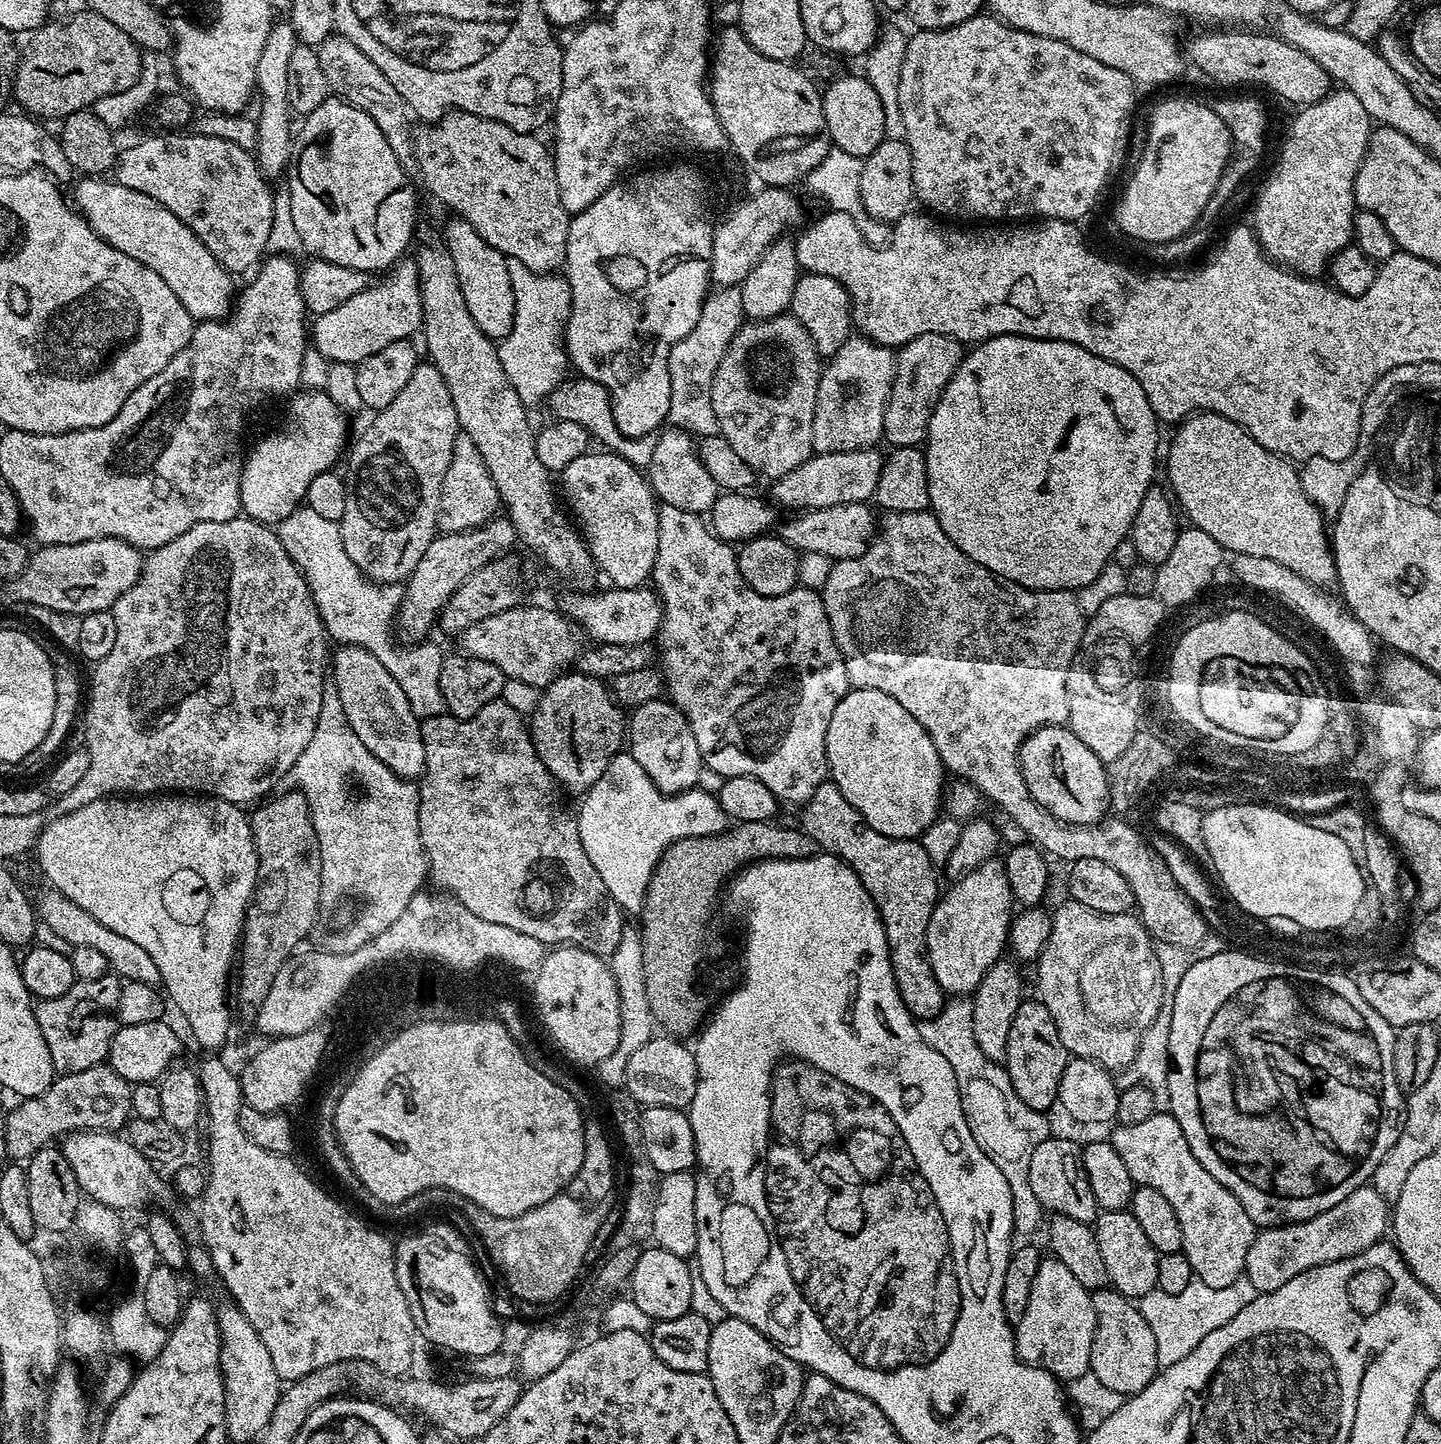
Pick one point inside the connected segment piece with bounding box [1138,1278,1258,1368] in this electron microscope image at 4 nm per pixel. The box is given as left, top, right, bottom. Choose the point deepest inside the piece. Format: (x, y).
(1180, 1321)

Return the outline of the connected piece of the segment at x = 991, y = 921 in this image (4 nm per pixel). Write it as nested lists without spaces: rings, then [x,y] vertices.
[[[1000,858],[982,862],[982,866],[970,869],[966,875],[953,879],[951,883],[945,892],[943,889],[936,901],[936,909],[930,914],[930,926],[926,926],[926,950],[934,978],[938,978],[938,986],[942,986],[949,997],[964,998],[975,993],[986,970],[990,970],[990,966],[994,966],[1005,955],[1008,929],[1012,927],[1014,901],[1010,881],[1006,879],[1004,861]]]

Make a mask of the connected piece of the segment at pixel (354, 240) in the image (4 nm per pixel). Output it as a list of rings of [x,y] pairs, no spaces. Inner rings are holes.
[[[324,100],[318,110],[307,113],[303,120],[304,125],[298,128],[294,140],[294,166],[286,172],[288,212],[301,246],[309,252],[309,257],[334,262],[356,272],[375,274],[391,269],[407,253],[404,251],[408,243],[411,245],[414,240],[418,215],[413,181],[404,172],[370,114],[347,101]]]

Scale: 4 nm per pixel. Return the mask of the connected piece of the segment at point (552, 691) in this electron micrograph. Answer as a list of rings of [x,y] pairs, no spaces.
[[[575,670],[551,680],[539,696],[532,720],[530,716],[532,742],[538,758],[542,758],[561,789],[583,794],[606,774],[606,766],[625,747],[625,709],[616,703],[603,679]]]

